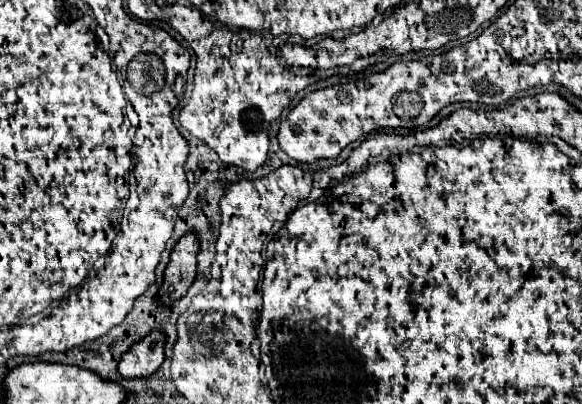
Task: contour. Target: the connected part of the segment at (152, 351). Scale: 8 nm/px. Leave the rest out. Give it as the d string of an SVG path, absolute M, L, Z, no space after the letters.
M155 330L155 334L147 334L143 342L137 342L123 354L117 370L123 378L145 378L151 376L163 364L163 346L165 338Z

